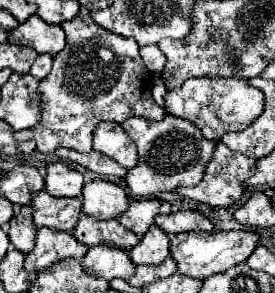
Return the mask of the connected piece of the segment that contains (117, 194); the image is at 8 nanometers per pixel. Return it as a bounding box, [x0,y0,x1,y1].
[82,179,128,219]

